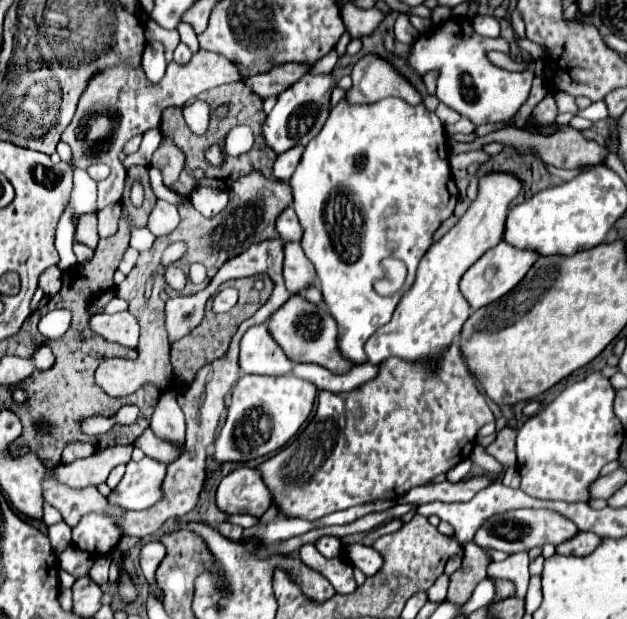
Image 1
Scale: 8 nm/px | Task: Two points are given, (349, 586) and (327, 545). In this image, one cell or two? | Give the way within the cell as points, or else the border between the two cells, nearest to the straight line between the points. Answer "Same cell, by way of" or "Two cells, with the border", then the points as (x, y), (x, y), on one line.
Two cells, with the border (318, 550), (318, 552), (320, 552), (320, 554), (327, 559), (333, 559), (336, 557), (344, 556)

